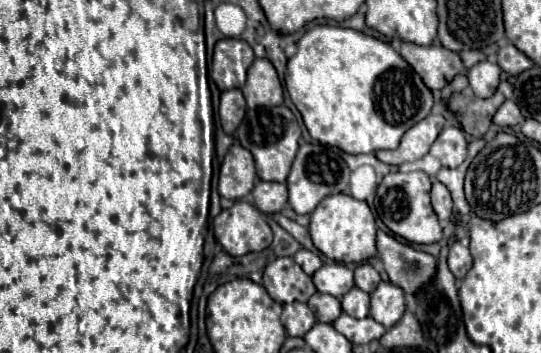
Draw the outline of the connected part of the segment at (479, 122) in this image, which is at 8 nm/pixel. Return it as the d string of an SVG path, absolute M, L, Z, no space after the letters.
M502 81L500 87L496 89L496 93L488 99L478 99L476 95L472 95L470 89L466 89L462 93L454 93L450 97L452 109L458 111L462 129L472 137L484 137L484 133L492 125L492 115L506 99L512 97L512 91L514 91L514 87L508 81Z

